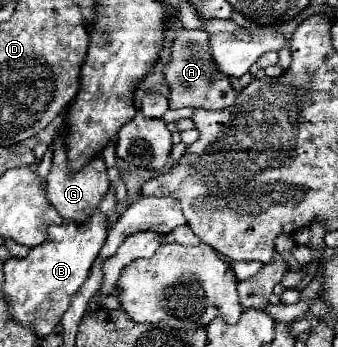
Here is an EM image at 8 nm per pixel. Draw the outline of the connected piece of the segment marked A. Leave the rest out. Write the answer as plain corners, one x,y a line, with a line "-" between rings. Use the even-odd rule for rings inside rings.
179,28
171,48
171,60
165,66
165,82
169,86
169,108
207,108
221,110
235,102
237,92
231,88
229,78
221,78
217,70
213,70
213,58
209,58
209,34
203,30
187,30

